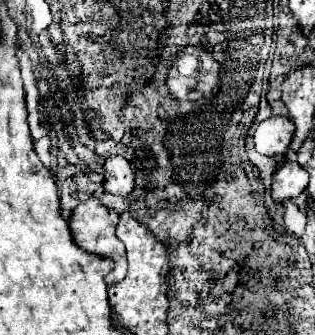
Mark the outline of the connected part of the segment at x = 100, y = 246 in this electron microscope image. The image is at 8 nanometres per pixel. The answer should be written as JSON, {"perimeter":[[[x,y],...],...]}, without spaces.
{"perimeter":[[[89,198],[81,202],[69,220],[71,232],[75,242],[87,250],[101,256],[113,258],[115,266],[111,273],[105,277],[108,286],[123,280],[127,272],[127,258],[125,258],[125,246],[115,236],[115,224],[111,222],[109,210],[101,204],[97,198]]]}

